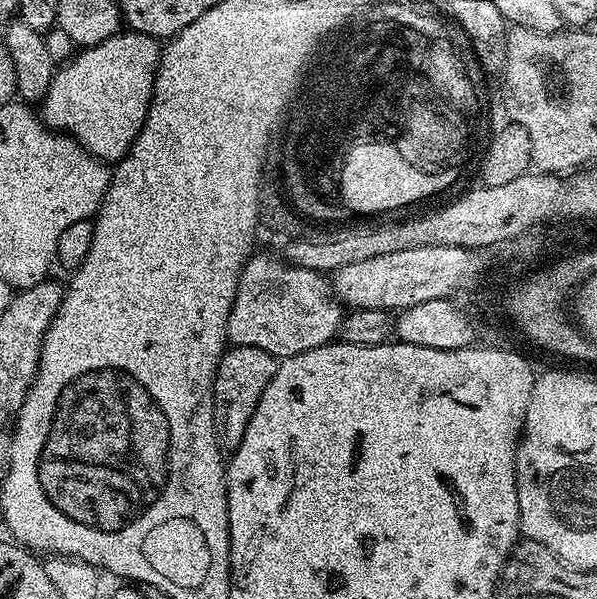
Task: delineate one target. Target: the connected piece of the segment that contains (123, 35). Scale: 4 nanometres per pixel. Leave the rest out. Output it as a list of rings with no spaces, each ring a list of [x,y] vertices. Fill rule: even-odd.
[[[120,30],[96,46],[81,49],[55,71],[46,96],[40,101],[42,123],[55,132],[71,136],[98,160],[117,162],[124,159],[146,121],[161,58],[159,41],[153,36],[133,30]]]

